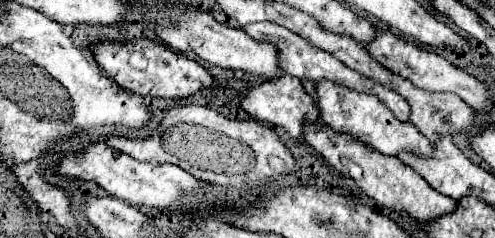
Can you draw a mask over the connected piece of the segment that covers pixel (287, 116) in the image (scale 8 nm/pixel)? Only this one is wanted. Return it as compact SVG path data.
M283 75L279 79L271 79L265 83L259 83L255 87L251 87L241 101L241 107L257 121L267 123L271 127L281 127L285 129L293 139L303 141L303 125L307 125L307 121L315 121L315 117L319 117L315 103L311 101L311 97L307 97L307 91L303 89L301 81L297 77L291 75Z

